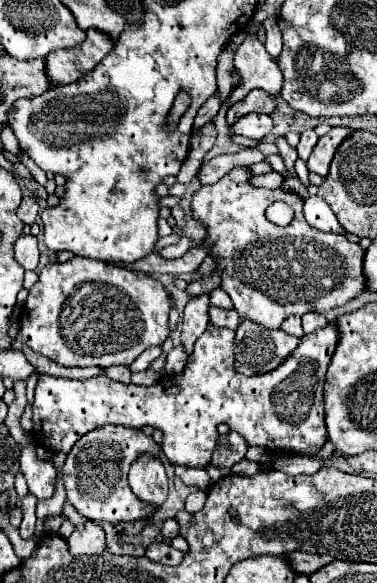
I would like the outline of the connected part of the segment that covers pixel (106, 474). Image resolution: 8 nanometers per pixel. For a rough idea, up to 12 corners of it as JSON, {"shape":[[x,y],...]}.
{"shape":[[100,426],[72,446],[62,482],[90,520],[132,522],[128,468],[160,454],[152,436]]}

